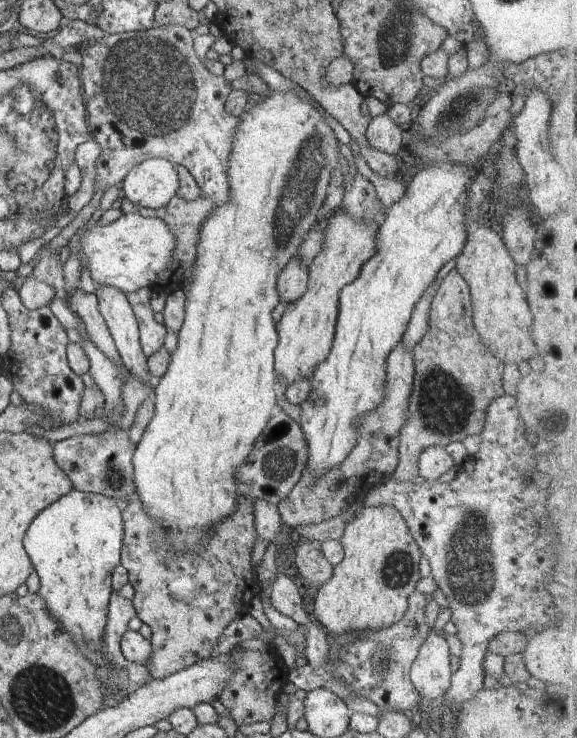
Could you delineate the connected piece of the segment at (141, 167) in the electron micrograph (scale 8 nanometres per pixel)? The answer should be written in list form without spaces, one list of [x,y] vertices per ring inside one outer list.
[[[154,157],[134,166],[119,187],[121,196],[128,198],[137,210],[144,207],[156,210],[166,206],[170,199],[177,194],[179,178],[175,165],[166,159]]]

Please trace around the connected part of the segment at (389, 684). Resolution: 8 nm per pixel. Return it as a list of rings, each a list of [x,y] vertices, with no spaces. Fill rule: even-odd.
[[[415,590],[407,598],[407,611],[402,620],[388,628],[382,628],[378,634],[346,632],[339,634],[339,636],[330,637],[328,666],[352,666],[352,668],[366,670],[362,674],[348,672],[344,676],[338,676],[340,690],[336,690],[336,694],[340,694],[341,699],[352,698],[354,694],[365,695],[378,706],[381,712],[385,709],[416,711],[420,708],[422,698],[410,680],[410,671],[421,644],[426,640],[431,630],[424,615],[426,604],[425,595]]]

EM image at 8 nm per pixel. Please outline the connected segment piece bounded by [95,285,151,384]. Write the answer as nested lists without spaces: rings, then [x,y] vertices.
[[[95,285],[95,295],[124,368],[148,384],[151,377],[146,366],[148,358],[141,347],[137,316],[126,294],[116,287]]]

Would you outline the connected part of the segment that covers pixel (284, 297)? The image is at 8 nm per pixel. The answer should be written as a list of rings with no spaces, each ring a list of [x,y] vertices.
[[[294,256],[277,278],[279,299],[287,303],[296,302],[306,292],[308,279],[309,269]]]

